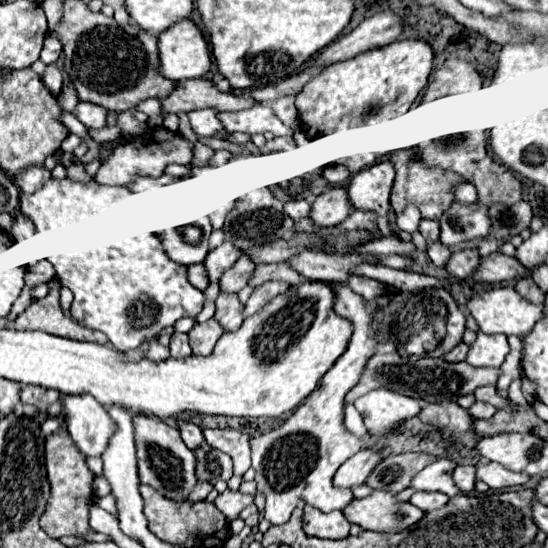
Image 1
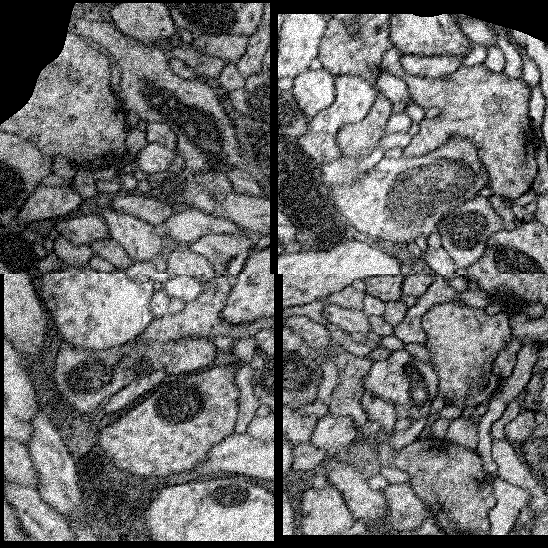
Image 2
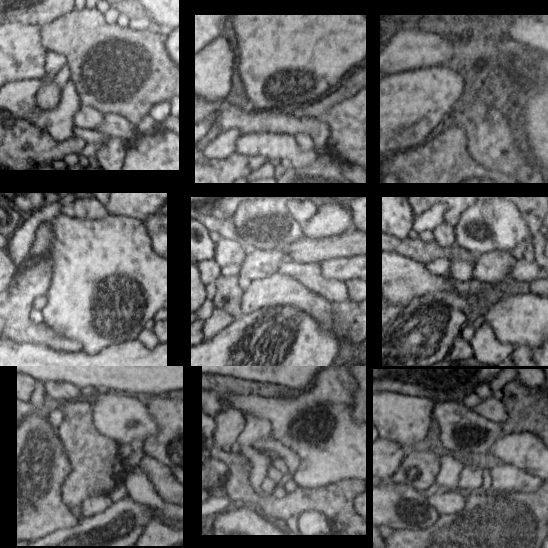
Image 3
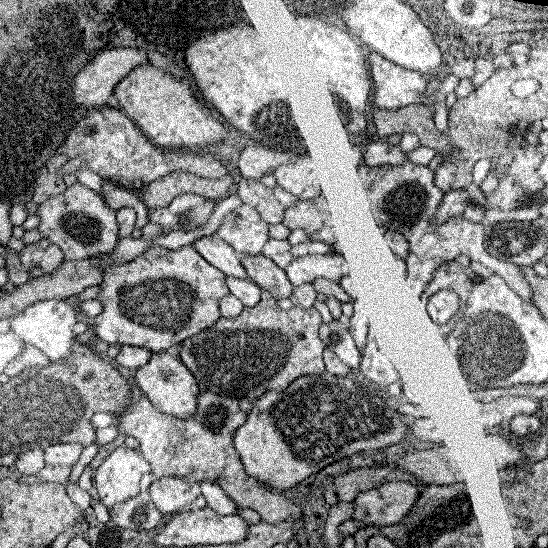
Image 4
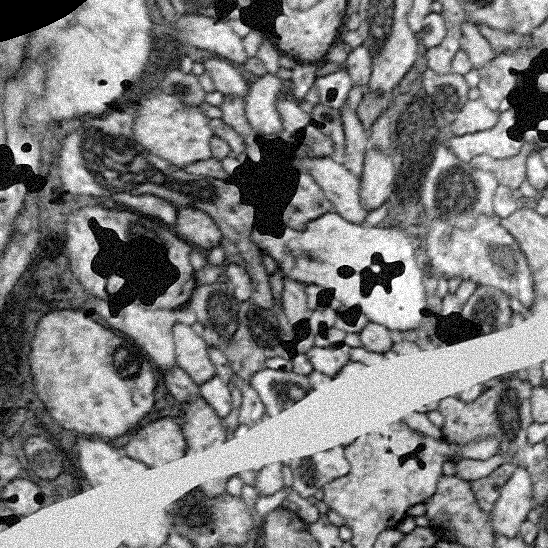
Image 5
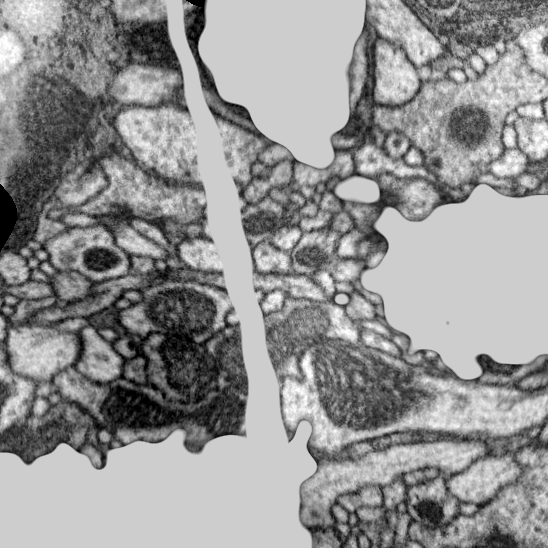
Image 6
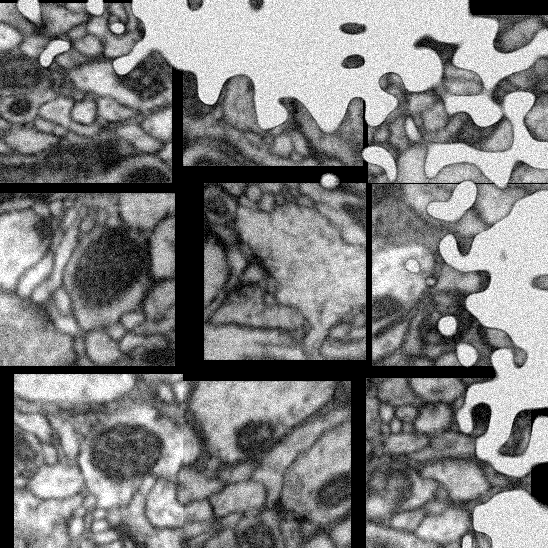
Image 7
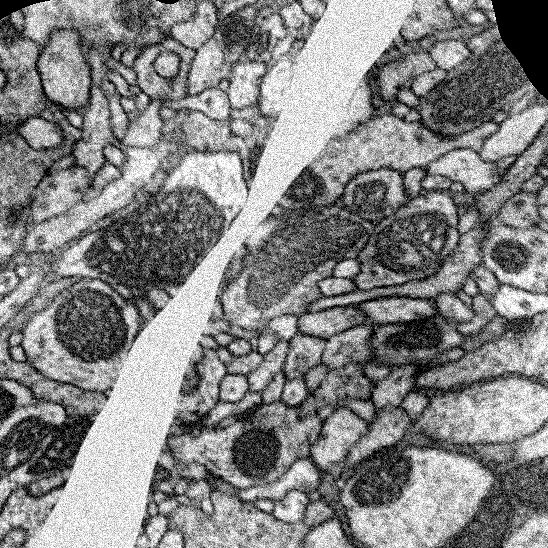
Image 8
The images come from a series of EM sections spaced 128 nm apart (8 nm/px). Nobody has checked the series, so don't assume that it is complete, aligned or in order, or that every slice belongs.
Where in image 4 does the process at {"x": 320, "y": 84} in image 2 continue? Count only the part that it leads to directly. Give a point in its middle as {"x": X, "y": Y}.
{"x": 169, "y": 495}

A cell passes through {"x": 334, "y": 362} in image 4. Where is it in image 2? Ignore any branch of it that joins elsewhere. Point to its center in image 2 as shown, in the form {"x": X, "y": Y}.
{"x": 413, "y": 285}

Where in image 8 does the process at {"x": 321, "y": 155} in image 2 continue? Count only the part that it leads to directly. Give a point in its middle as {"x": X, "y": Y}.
{"x": 193, "y": 33}

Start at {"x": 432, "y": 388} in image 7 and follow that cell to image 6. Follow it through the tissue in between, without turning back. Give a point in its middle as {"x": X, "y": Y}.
{"x": 71, "y": 221}

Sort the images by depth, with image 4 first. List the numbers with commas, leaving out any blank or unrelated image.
4, 8, 6, 3, 1, 7, 5, 2

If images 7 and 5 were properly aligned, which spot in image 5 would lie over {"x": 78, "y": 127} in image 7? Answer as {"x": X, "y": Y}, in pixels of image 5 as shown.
{"x": 450, "y": 28}

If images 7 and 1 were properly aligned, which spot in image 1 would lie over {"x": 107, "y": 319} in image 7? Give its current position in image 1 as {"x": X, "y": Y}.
{"x": 112, "y": 102}

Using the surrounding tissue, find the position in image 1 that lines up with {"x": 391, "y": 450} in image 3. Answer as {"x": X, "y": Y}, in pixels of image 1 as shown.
{"x": 378, "y": 454}

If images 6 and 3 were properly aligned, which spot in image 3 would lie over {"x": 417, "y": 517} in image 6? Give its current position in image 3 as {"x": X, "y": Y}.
{"x": 211, "y": 458}

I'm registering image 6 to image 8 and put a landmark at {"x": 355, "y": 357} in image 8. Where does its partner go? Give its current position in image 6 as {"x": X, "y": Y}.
{"x": 274, "y": 222}

